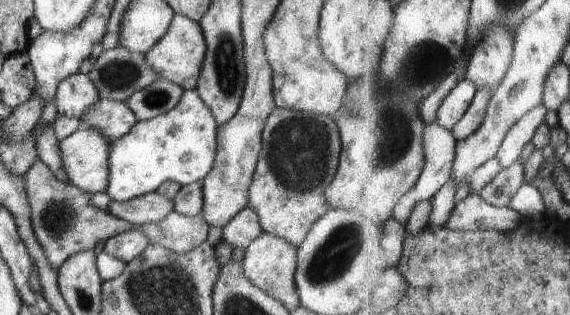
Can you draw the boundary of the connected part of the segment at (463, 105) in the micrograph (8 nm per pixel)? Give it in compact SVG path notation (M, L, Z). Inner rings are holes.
M463 78L442 103L438 113L438 122L447 129L452 129L464 118L471 109L480 87L471 78Z

